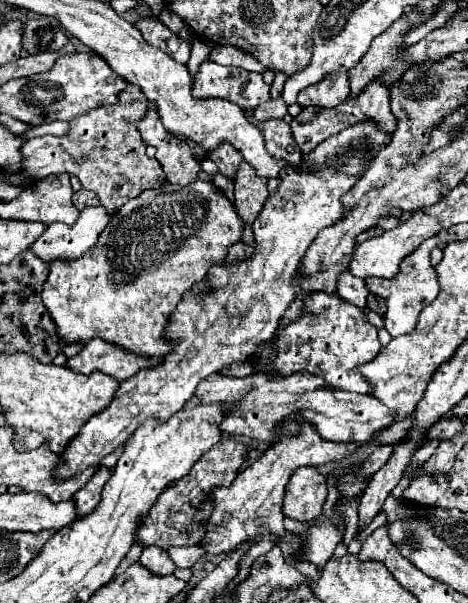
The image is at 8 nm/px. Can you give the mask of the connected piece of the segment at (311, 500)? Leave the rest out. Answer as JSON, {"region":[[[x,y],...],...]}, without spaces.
{"region":[[[300,467],[287,484],[283,513],[296,521],[312,521],[322,513],[326,495],[326,477],[316,467]]]}

